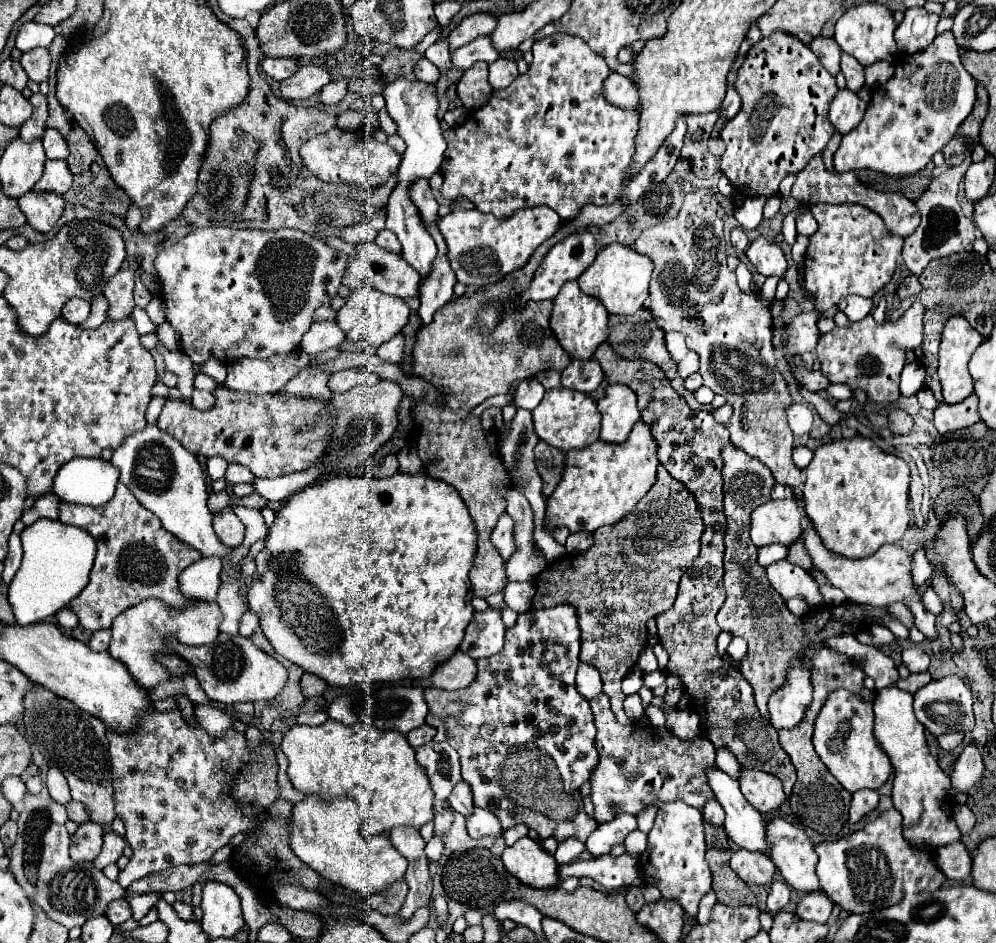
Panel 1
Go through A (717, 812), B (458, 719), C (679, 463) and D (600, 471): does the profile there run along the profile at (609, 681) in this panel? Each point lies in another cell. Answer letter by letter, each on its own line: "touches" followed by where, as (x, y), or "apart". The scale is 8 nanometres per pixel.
A: apart
B: touches (577, 621)
C: touches (700, 536)
D: touches (633, 507)

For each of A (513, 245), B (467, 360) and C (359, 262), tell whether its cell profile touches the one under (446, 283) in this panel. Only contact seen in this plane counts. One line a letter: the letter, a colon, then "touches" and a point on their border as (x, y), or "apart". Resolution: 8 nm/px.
A: touches (452, 268)
B: touches (437, 311)
C: touches (419, 289)

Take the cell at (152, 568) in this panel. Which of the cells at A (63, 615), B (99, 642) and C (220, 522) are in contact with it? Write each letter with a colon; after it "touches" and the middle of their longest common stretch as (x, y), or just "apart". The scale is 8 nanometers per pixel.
A: touches (74, 613)
B: touches (99, 630)
C: apart

